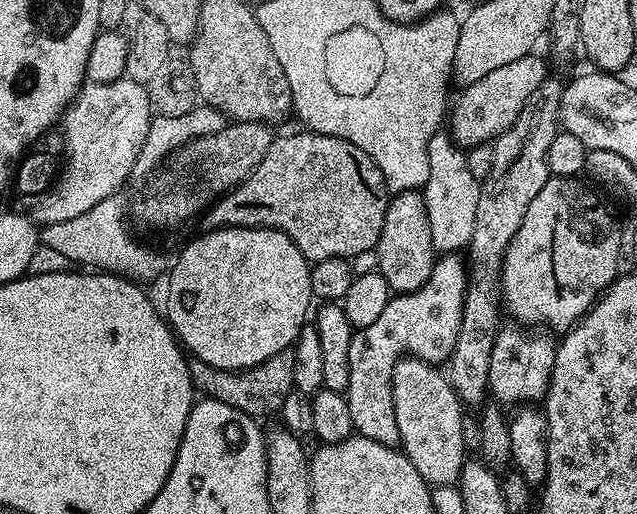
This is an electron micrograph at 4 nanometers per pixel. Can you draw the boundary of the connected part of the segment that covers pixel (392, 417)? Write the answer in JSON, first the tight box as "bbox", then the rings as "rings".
{"bbox":[344,253,468,447],"rings":[[[446,253],[435,262],[432,273],[426,279],[426,284],[414,291],[404,291],[395,294],[384,305],[384,313],[380,313],[372,325],[359,327],[352,337],[352,345],[348,345],[348,385],[344,396],[351,410],[353,430],[357,434],[368,437],[372,441],[380,441],[386,447],[398,447],[400,444],[400,429],[396,429],[396,409],[392,401],[392,373],[399,359],[413,357],[423,359],[425,363],[442,365],[449,360],[456,345],[456,333],[460,329],[462,302],[466,296],[466,281],[468,267],[465,262],[457,259],[458,255]]]}

